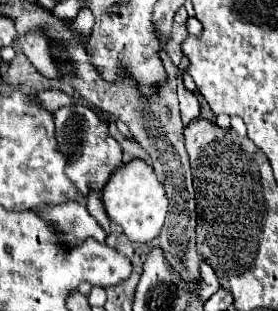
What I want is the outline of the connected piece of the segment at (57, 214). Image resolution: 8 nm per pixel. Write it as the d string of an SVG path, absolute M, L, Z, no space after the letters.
M71 201L59 207L43 207L35 211L45 221L55 223L67 243L77 243L77 241L83 241L85 237L95 237L97 241L105 241L103 227L89 215L87 207L81 203Z

